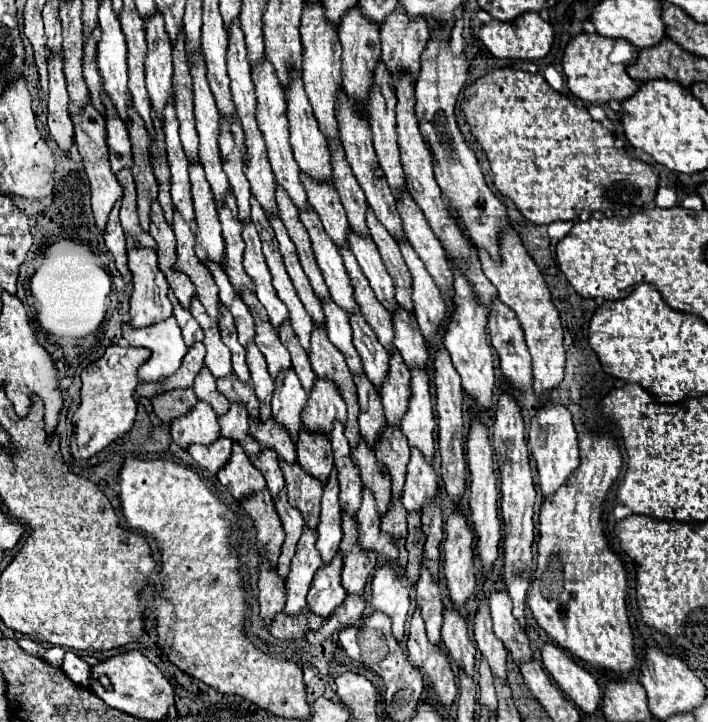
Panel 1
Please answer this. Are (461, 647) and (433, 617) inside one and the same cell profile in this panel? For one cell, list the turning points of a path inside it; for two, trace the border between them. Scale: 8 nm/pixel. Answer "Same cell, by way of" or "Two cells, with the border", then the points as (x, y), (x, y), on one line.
Two cells, with the border (441, 646), (443, 610), (446, 605)

